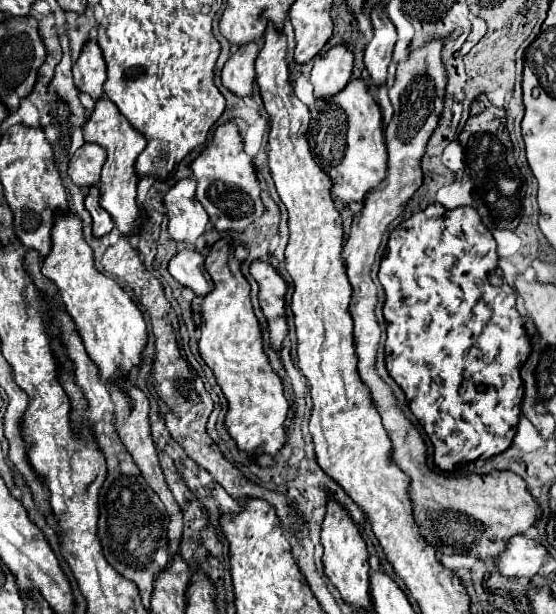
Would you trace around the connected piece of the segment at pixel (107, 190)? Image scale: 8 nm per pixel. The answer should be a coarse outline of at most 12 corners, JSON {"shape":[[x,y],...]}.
{"shape":[[108,100],[82,126],[102,146],[100,204],[120,236],[140,234],[136,158],[146,138]]}

